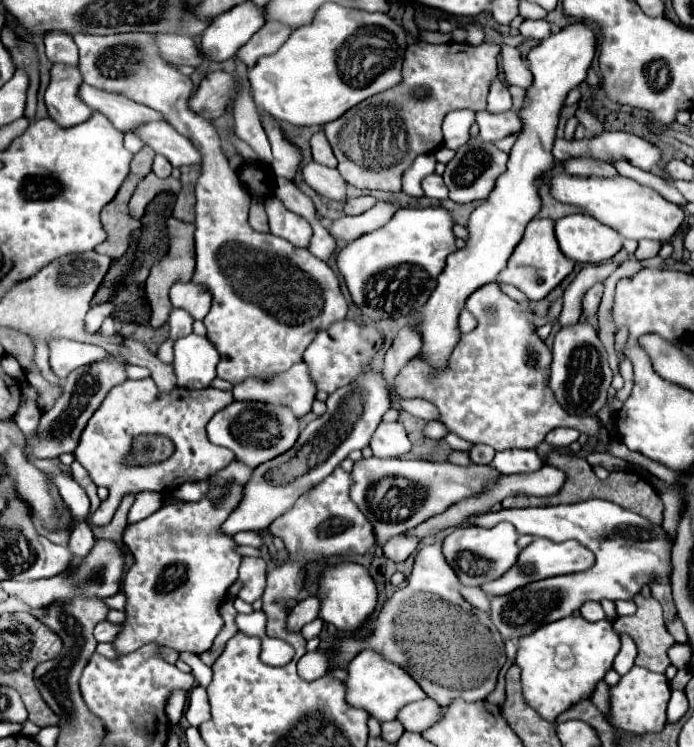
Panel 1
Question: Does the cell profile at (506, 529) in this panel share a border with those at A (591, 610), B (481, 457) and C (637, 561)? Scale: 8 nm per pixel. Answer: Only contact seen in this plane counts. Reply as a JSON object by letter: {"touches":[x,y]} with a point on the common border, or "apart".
{"A":"apart","B":"apart","C":{"touches":[495,525]}}

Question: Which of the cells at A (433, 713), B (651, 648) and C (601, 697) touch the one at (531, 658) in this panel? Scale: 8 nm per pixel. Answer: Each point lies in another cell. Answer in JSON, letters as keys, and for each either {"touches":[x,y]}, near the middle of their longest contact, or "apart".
{"A":"apart","B":{"touches":[613,629]},"C":{"touches":[594,688]}}

